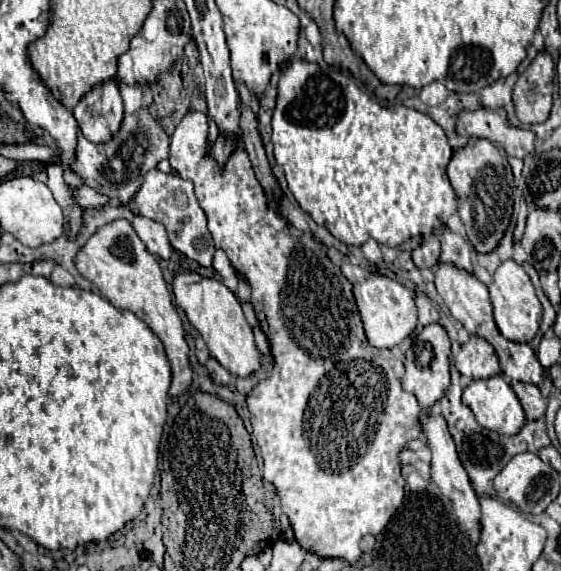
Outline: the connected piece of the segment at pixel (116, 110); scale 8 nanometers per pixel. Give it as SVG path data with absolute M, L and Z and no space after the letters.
M109 80L87 92L73 108L73 116L89 142L109 142L123 122L123 102L117 82Z

